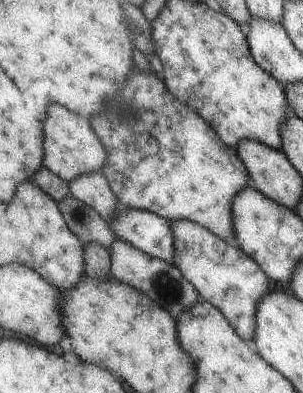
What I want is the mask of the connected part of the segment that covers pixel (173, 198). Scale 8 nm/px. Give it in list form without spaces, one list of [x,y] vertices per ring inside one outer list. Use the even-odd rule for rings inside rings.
[[[137,69],[132,79],[122,85],[120,93],[112,93],[106,99],[106,109],[88,119],[109,155],[100,172],[123,208],[150,211],[169,222],[188,220],[230,241],[233,237],[233,201],[246,187],[253,186],[248,170],[236,149],[226,145],[201,114],[173,97],[152,69],[151,72]]]

